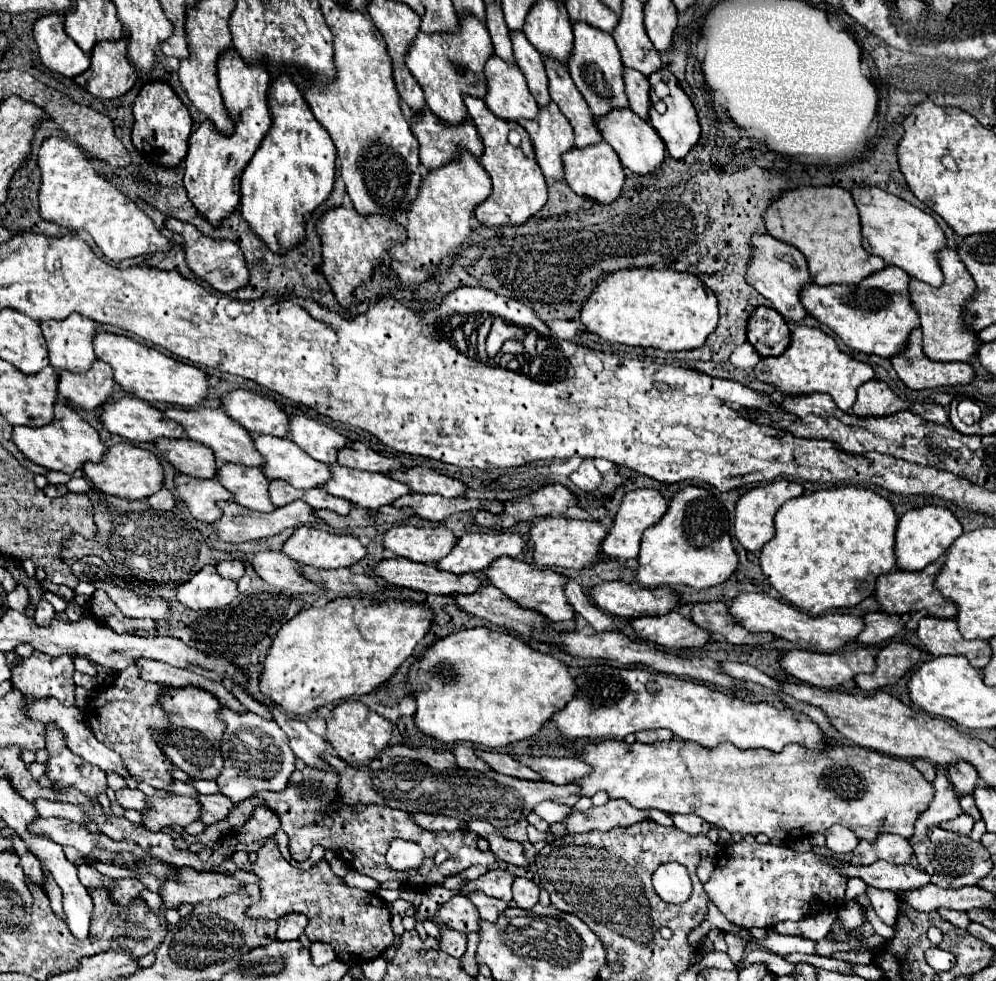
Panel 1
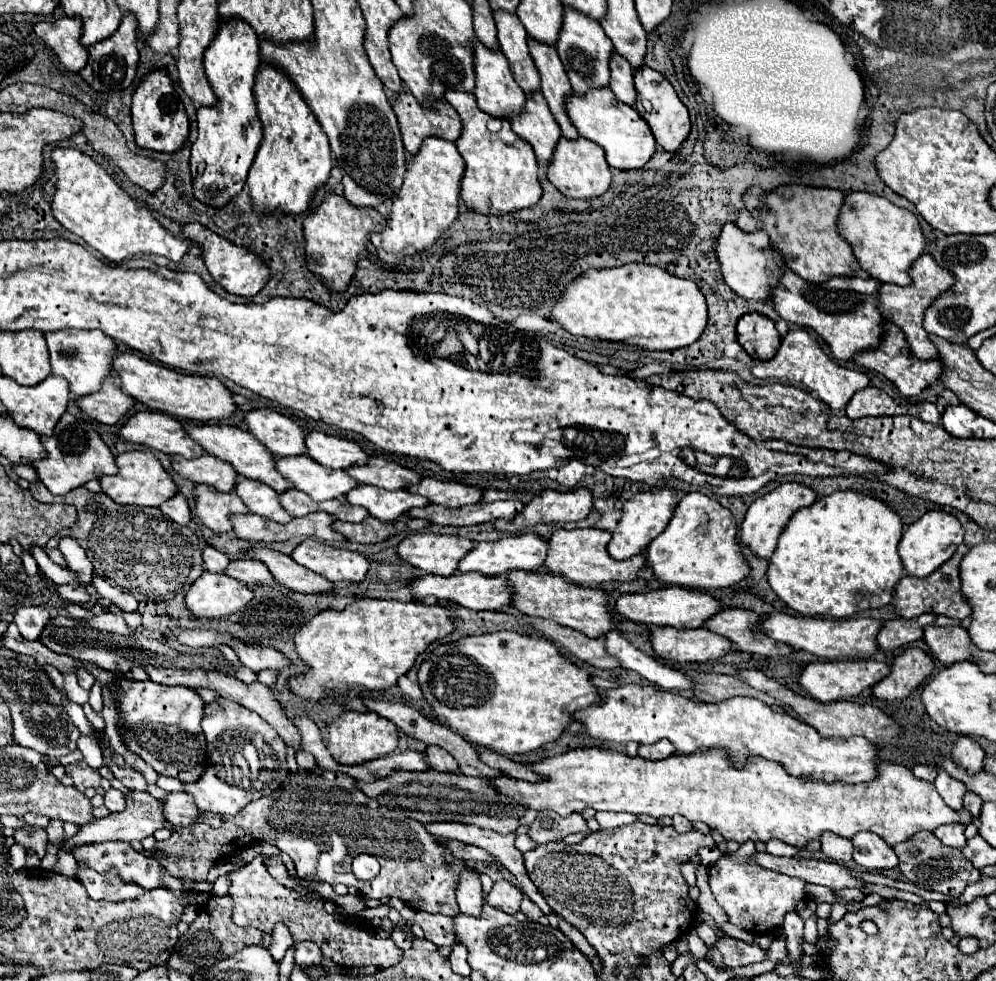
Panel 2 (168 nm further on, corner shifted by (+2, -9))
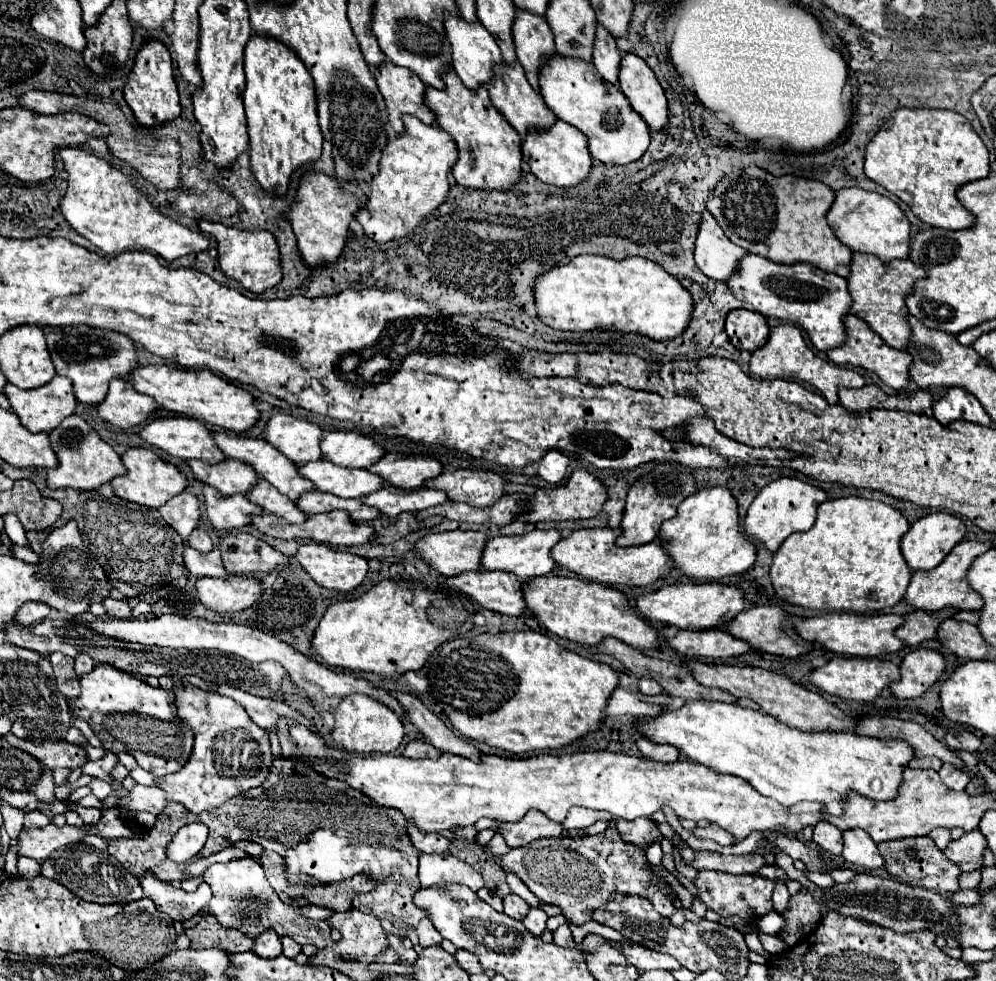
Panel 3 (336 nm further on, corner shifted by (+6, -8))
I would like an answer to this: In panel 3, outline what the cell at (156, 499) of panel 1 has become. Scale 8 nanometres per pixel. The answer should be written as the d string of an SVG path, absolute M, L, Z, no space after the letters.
M183 491L159 507L159 513L167 525L171 525L181 537L187 537L197 527L197 521L201 517L199 499L191 491Z

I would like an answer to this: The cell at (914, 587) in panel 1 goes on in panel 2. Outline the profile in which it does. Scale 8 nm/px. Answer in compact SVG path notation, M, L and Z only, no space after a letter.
M955 554L939 570L935 570L933 574L929 574L923 580L913 578L913 576L901 578L897 588L895 588L895 594L893 594L893 604L895 604L897 616L899 618L917 618L925 612L931 612L931 614L943 614L943 616L949 616L949 618L957 618L957 620L967 618L971 614L971 608L967 606L967 602L961 594L959 562L961 562L961 556Z

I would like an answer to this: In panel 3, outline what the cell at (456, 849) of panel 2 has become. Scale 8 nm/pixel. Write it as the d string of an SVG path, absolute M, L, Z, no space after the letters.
M409 823L407 835L421 853L449 853L449 839L439 833L421 833L413 823Z

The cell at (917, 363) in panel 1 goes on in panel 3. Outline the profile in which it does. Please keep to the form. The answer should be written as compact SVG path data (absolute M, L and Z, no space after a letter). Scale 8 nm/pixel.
M845 315L845 345L843 347L835 347L831 351L827 351L827 357L833 359L833 363L839 365L853 365L853 367L863 367L869 369L873 373L877 373L881 377L881 381L885 381L889 387L893 389L903 389L909 381L909 365L911 365L911 355L907 351L899 351L889 347L887 343L881 341L881 337L869 329L867 323L863 323L863 319L855 317L855 315Z

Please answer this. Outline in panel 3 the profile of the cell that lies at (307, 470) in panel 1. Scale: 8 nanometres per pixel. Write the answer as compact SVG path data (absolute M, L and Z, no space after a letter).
M325 459L305 463L299 467L301 475L315 483L315 489L333 493L337 497L365 497L385 485L383 477L367 469L349 469L329 463Z

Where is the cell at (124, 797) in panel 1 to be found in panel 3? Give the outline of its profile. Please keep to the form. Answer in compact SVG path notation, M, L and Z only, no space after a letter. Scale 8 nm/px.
M93 779L93 781L89 783L89 789L91 789L91 793L93 793L97 799L101 799L101 801L111 795L111 785L109 785L107 781L103 781L103 779Z

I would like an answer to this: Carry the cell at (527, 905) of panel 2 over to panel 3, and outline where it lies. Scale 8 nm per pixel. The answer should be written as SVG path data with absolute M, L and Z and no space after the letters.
M531 909L527 913L527 917L523 919L523 925L527 927L529 933L533 933L535 937L541 937L543 931L547 929L547 915L541 909Z

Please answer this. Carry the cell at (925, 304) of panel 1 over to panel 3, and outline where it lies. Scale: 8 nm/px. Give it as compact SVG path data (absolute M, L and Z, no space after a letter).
M853 253L849 271L851 273L847 277L847 283L849 283L849 295L853 299L849 313L863 319L889 347L903 351L911 337L911 327L907 323L905 295L911 293L913 283L917 279L925 277L923 267L911 263L909 259L895 259L891 263L881 263L873 255Z

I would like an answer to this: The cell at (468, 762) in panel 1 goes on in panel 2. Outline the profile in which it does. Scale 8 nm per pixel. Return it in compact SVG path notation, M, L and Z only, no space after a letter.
M429 746L425 752L427 752L427 762L433 770L437 770L437 772L459 772L459 764L455 762L455 758L447 750L443 750L439 746Z

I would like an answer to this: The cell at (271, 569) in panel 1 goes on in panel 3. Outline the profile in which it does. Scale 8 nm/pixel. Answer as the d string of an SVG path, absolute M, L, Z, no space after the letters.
M185 541L183 563L197 577L227 577L229 575L225 573L221 553L215 547L211 549L211 553L199 553L197 549L191 549L191 545Z

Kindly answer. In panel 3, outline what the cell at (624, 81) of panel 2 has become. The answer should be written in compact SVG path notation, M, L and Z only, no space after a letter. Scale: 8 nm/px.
M597 23L595 29L595 45L593 45L593 65L601 73L601 77L609 83L617 83L621 55L615 45L615 37Z

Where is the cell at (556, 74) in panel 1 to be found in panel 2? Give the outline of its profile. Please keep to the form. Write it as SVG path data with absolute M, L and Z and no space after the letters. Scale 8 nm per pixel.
M529 38L529 52L531 52L535 66L539 70L539 76L541 76L541 92L549 104L551 114L555 116L557 124L561 126L563 136L569 140L579 138L579 132L573 126L573 122L569 120L567 110L565 110L567 96L571 94L571 84L569 84L563 64L557 56L557 50Z

